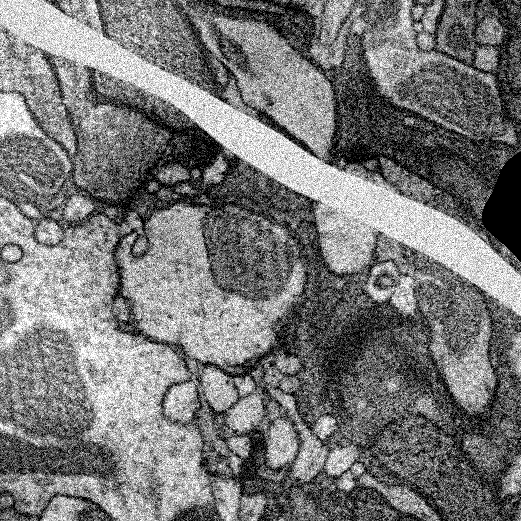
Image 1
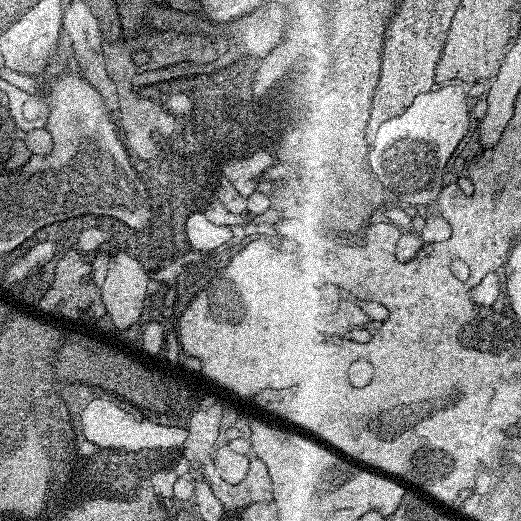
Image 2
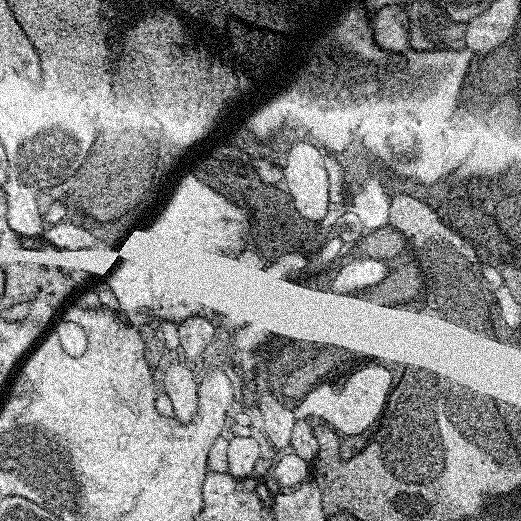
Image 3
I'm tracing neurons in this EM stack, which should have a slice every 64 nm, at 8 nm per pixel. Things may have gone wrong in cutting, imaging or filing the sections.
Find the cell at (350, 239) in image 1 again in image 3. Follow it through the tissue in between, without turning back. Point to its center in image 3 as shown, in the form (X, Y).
(305, 172)

